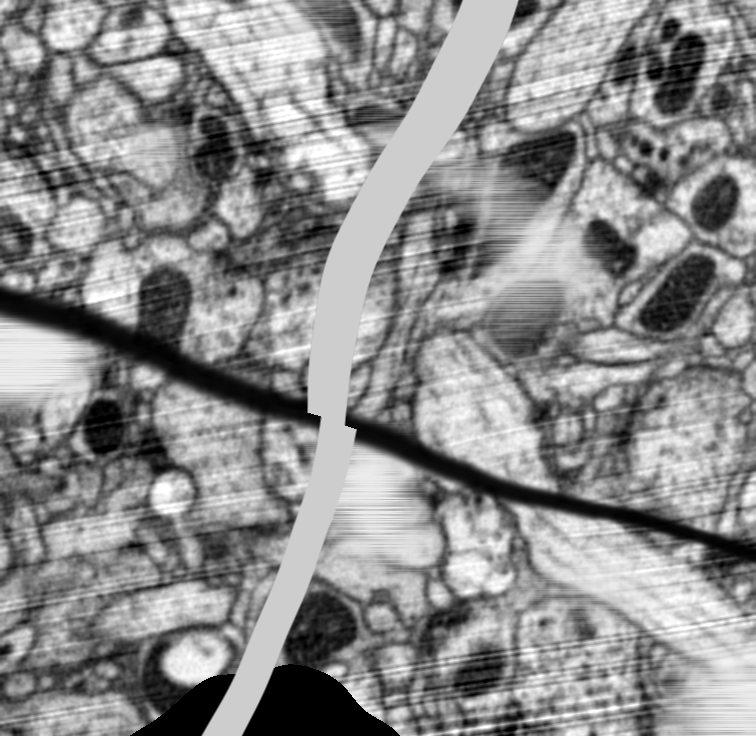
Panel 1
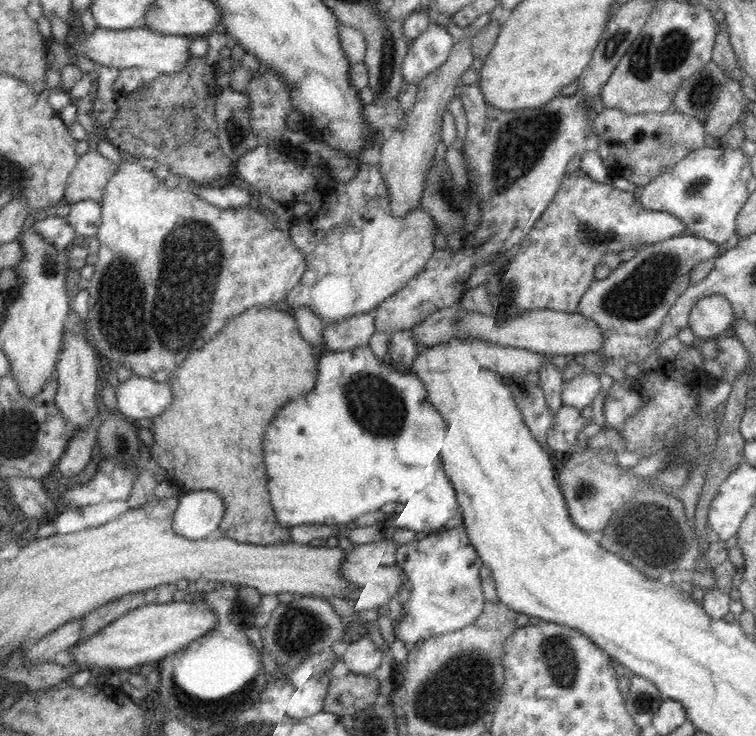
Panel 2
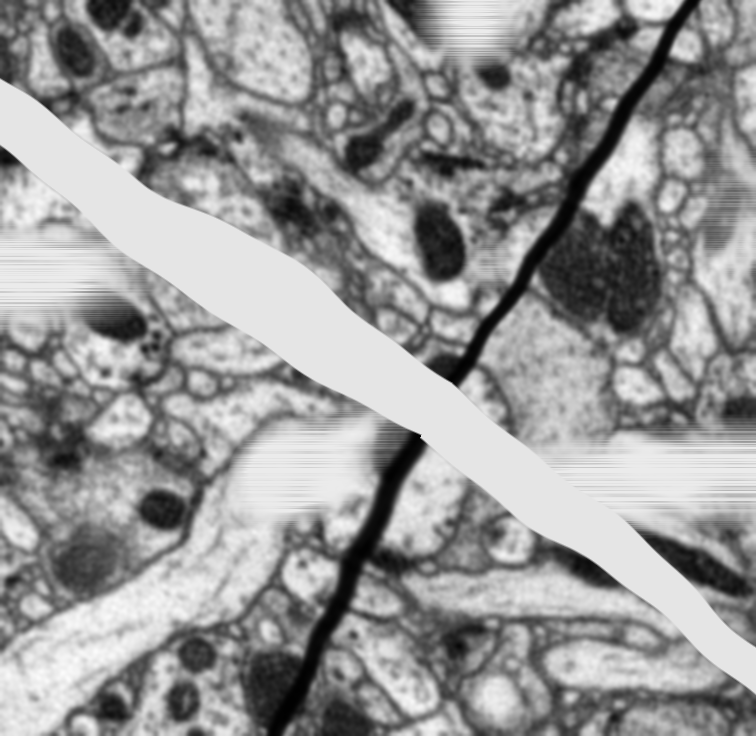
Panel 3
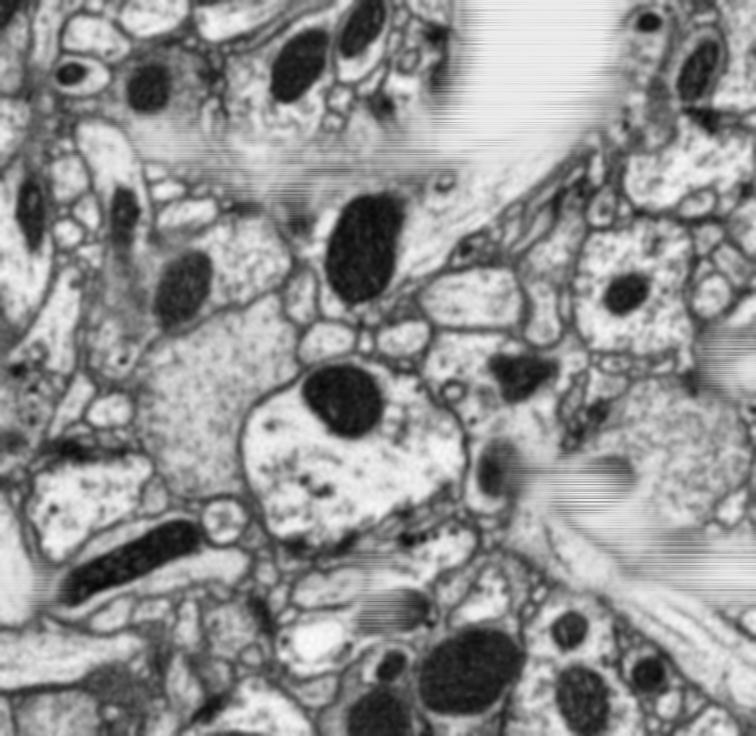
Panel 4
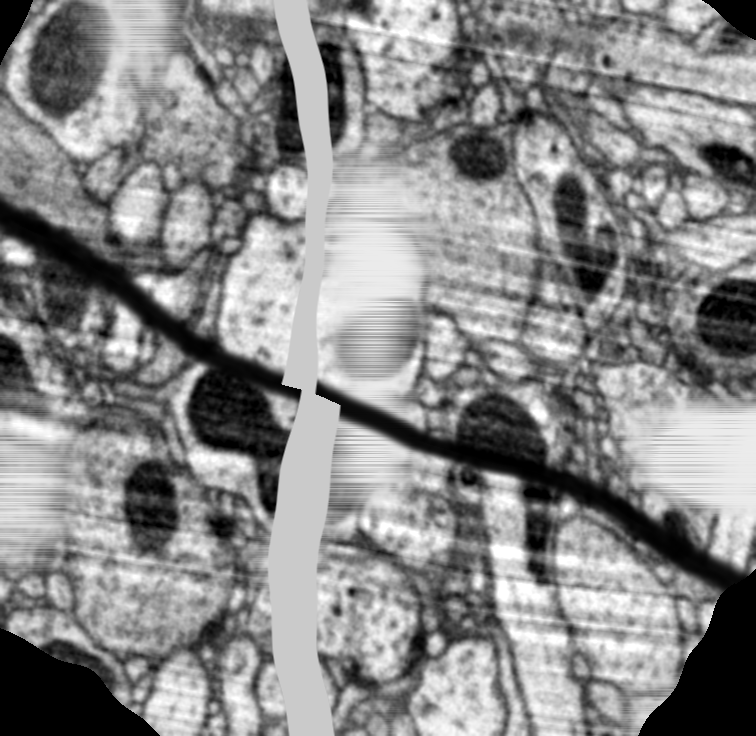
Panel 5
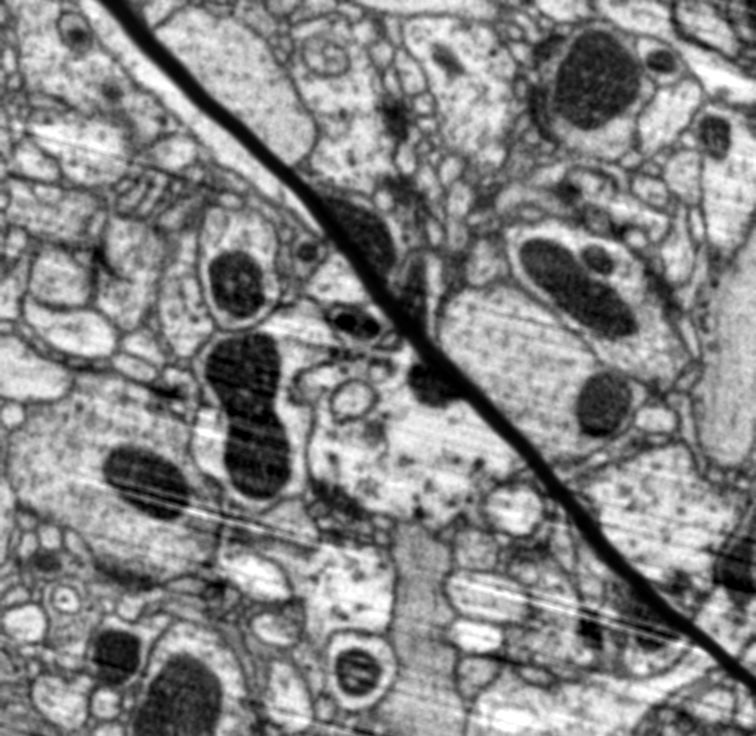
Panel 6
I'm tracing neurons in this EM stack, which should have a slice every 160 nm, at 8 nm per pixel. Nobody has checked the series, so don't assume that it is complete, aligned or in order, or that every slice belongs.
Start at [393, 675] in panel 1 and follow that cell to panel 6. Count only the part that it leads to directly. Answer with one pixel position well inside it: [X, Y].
[472, 673]

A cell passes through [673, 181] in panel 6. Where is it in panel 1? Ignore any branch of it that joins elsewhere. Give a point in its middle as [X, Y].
[83, 224]

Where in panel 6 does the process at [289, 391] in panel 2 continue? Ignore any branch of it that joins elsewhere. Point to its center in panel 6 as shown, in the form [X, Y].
[508, 356]

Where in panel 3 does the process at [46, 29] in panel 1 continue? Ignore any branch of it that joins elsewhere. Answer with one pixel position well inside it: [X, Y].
[658, 0]

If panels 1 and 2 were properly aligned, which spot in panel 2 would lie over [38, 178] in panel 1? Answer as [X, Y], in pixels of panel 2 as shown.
[65, 142]

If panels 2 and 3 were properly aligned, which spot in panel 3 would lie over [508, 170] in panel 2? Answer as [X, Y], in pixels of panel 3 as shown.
[285, 153]

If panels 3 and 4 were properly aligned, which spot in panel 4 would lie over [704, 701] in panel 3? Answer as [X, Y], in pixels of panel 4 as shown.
[30, 692]

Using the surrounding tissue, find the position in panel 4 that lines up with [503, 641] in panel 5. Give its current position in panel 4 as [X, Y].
[589, 152]

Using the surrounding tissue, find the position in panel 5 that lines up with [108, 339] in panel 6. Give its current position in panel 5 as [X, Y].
[251, 613]

